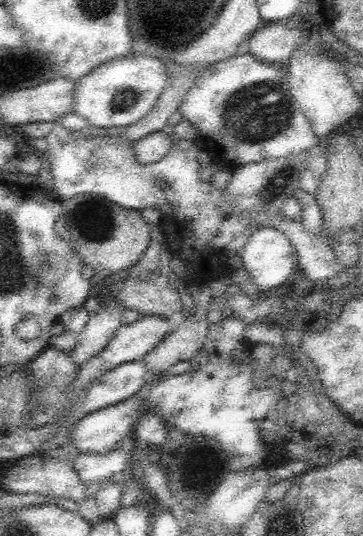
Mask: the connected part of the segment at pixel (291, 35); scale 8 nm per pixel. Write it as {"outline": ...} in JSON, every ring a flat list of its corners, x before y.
{"outline":[[263,20,248,40,248,53,263,63,283,65,291,59,302,40,299,27,287,27,286,21]]}

